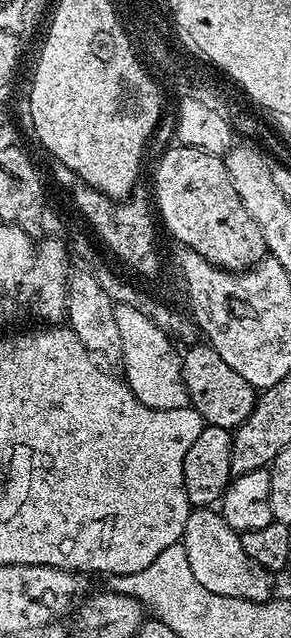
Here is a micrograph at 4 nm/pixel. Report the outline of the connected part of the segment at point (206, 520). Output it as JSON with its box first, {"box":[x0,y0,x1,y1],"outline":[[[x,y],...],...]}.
{"box":[180,506,275,603],"outline":[[[209,506],[191,510],[188,517],[188,525],[184,525],[184,533],[180,540],[183,549],[188,553],[188,565],[192,565],[192,574],[204,589],[211,593],[220,593],[220,597],[236,597],[237,599],[247,599],[257,603],[265,603],[267,599],[275,594],[275,576],[266,567],[262,567],[248,553],[244,553],[244,545],[239,532],[234,531],[223,521],[221,514]]]}

